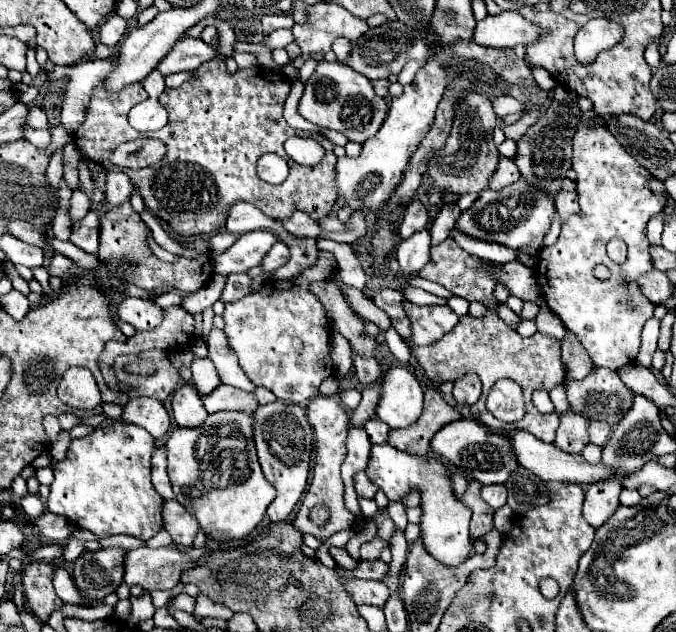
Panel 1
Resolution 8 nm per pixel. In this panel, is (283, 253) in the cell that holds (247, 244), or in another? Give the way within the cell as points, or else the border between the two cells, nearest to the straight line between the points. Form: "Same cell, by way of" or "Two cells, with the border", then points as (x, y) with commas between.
Two cells, with the border (260, 267), (262, 264), (262, 259), (264, 259), (264, 257), (268, 254), (268, 251), (270, 251), (270, 249), (279, 240)

